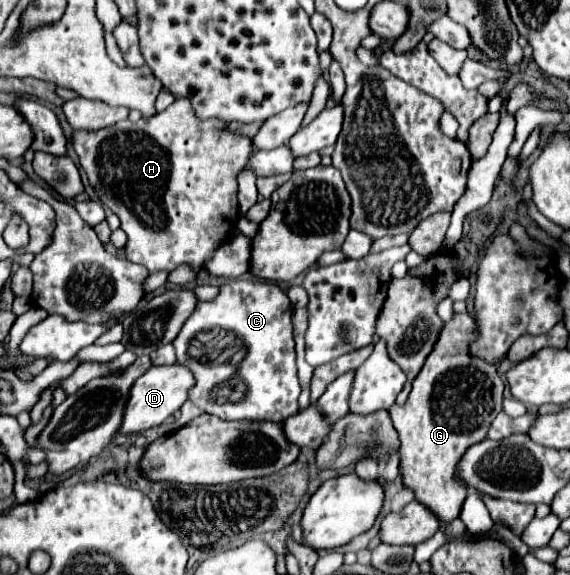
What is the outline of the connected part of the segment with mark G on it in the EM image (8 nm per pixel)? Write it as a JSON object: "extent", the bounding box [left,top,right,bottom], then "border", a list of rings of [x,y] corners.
{"extent":[388,312,504,524],"border":[[[468,312],[454,314],[454,318],[442,326],[430,356],[414,378],[406,404],[388,410],[400,438],[404,484],[414,490],[416,500],[434,510],[444,524],[458,518],[466,498],[466,486],[454,482],[458,458],[462,458],[472,444],[486,438],[490,422],[502,412],[504,382],[494,366],[486,366],[468,354],[470,338],[474,338],[474,318]]]}

